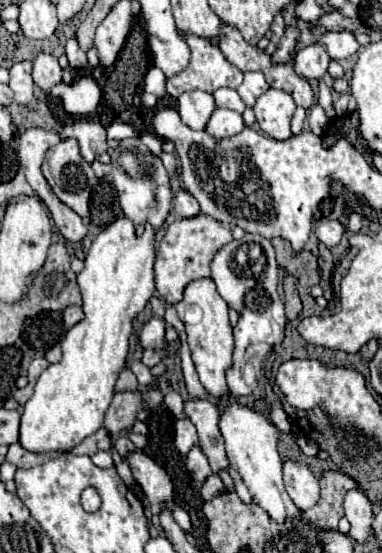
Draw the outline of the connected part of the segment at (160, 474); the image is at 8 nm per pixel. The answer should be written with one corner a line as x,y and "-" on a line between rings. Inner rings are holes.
129,452
125,460
133,472
133,478
151,500
151,510
157,514
163,508
161,502
167,502
167,508
173,508
173,482
167,476
165,468
161,468
143,452

